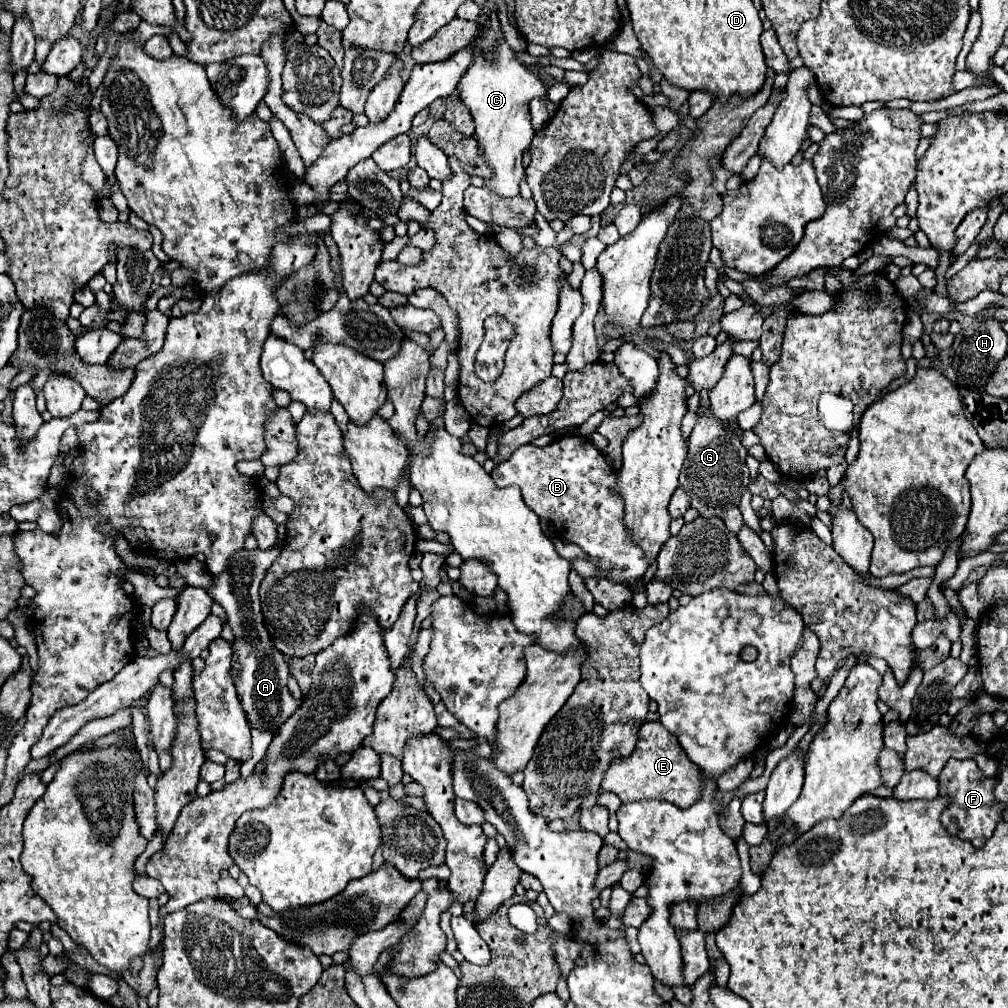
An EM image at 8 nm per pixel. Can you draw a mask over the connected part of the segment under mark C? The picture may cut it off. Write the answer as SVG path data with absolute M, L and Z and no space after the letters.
M490 22L484 24L484 28L480 30L478 38L474 38L474 42L470 44L474 48L474 56L472 56L472 64L466 70L466 74L462 76L462 80L458 82L458 98L462 100L462 104L470 110L472 120L476 124L476 140L484 146L486 150L486 162L490 164L490 168L494 170L492 178L484 180L484 184L488 188L492 188L498 196L504 198L512 198L518 194L518 184L524 178L524 166L522 166L522 152L524 148L530 146L532 138L534 138L534 130L530 124L530 106L528 102L532 98L542 98L546 96L546 88L542 86L542 82L538 80L538 76L534 72L530 72L518 58L516 52L508 46L502 30L492 30Z

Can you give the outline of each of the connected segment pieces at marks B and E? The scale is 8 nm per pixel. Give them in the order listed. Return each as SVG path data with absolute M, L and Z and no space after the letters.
M562 436L544 448L520 446L492 470L492 478L496 486L520 486L526 506L540 518L550 520L564 540L578 544L590 558L598 560L598 572L610 570L610 580L630 584L646 572L644 552L626 532L624 504L614 492L616 472L588 438Z
M646 722L638 730L634 752L626 758L616 758L610 764L602 780L602 790L616 794L622 802L654 798L676 804L678 808L688 808L700 798L700 782L700 770L682 752L676 736L670 734L660 722Z

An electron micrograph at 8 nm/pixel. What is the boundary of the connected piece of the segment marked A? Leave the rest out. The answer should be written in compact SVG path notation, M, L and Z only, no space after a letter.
M280 544L272 546L270 550L238 550L232 558L228 568L212 580L210 596L214 602L218 602L226 614L228 624L234 630L234 642L232 650L238 652L240 658L240 674L236 680L236 690L242 702L242 708L248 716L248 722L258 730L270 730L276 732L290 714L294 714L300 708L300 700L294 700L294 696L288 692L288 662L282 652L278 652L272 644L272 638L264 626L264 616L260 612L260 598L258 588L260 582L270 568L270 564L280 556Z

